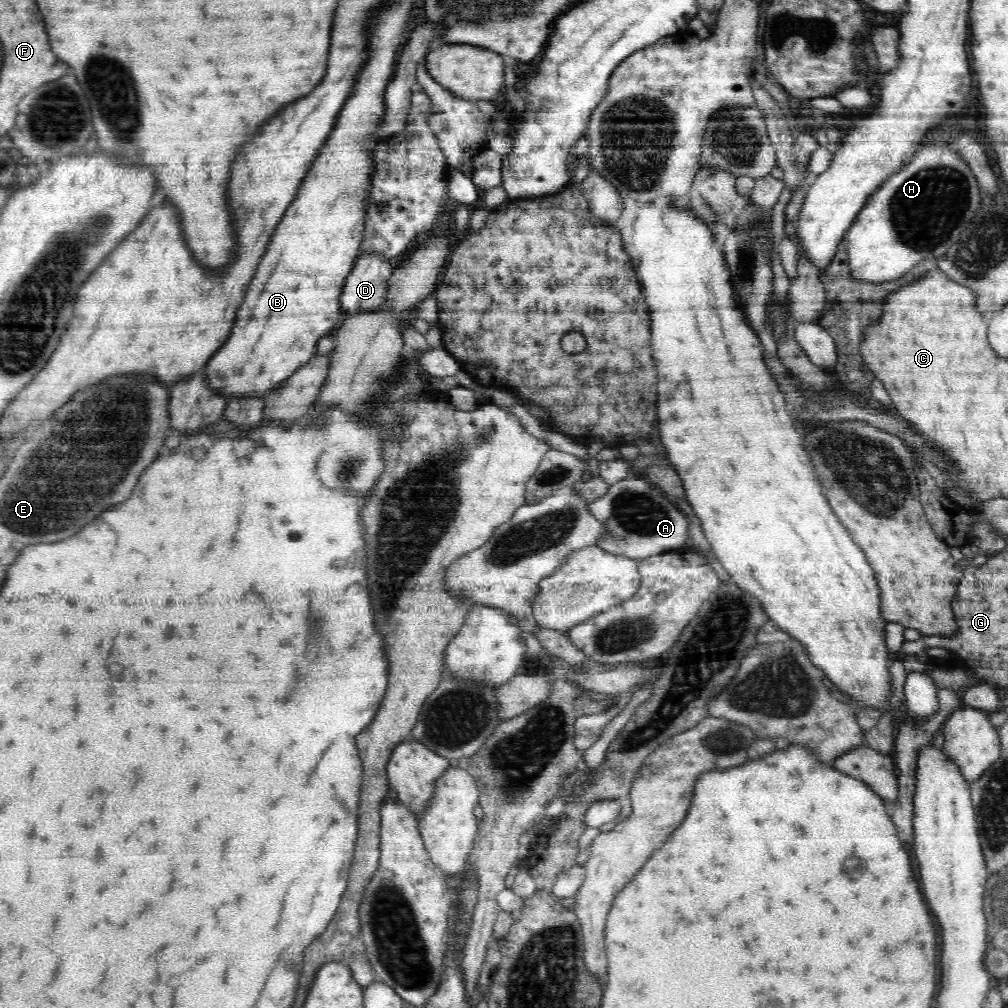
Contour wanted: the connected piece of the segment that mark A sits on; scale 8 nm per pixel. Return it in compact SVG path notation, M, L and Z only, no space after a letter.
M641 474L632 475L608 486L606 496L589 502L588 511L606 529L606 534L598 542L599 547L616 556L645 559L686 549L686 540L689 538L687 516Z

